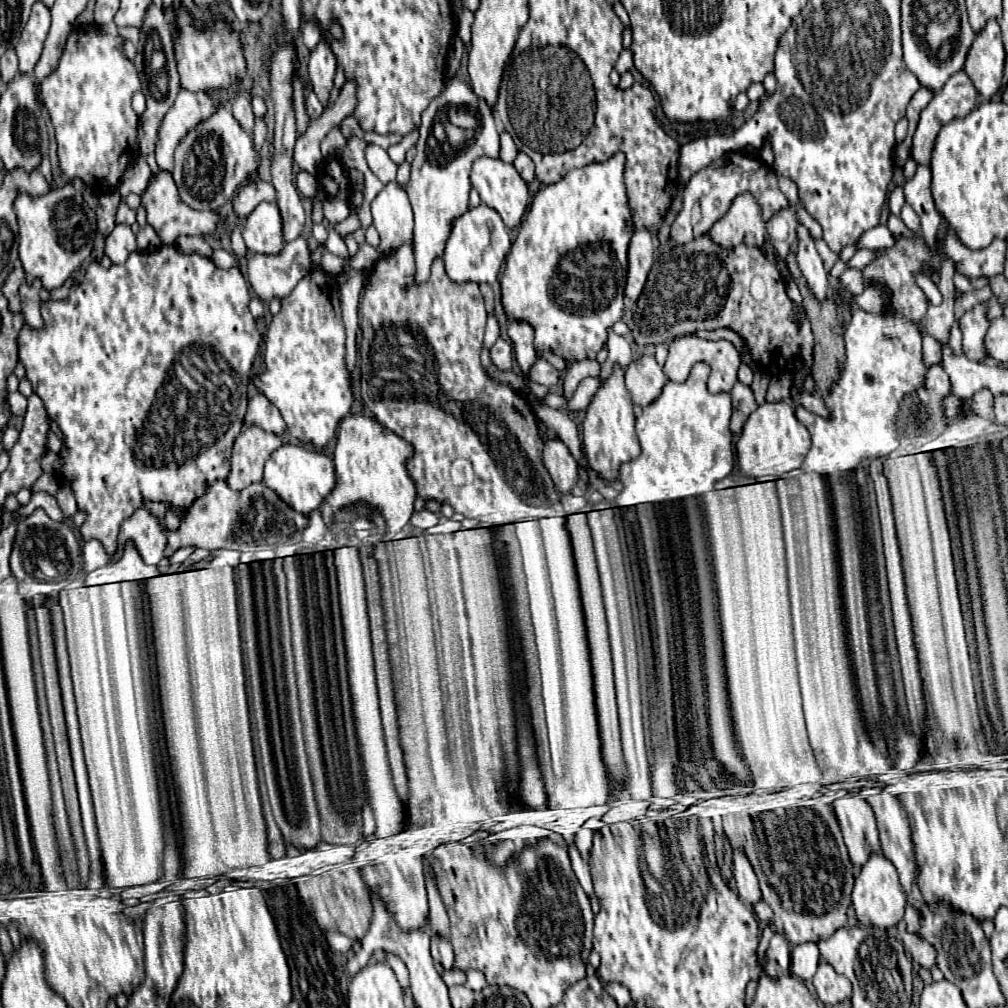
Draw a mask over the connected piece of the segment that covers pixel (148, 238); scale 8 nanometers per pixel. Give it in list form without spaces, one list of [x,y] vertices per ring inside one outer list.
[[[149,225],[137,233],[137,249],[141,253],[151,253],[151,251],[157,251],[159,247],[161,247],[161,241]]]

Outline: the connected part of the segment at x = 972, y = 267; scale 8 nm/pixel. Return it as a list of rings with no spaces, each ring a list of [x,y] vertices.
[[[947,233],[943,241],[935,243],[935,251],[951,259],[955,265],[955,271],[969,279],[999,275],[1003,271],[1005,249],[1007,249],[1007,243],[1001,239],[995,239],[987,249],[973,251],[965,247],[953,233]]]

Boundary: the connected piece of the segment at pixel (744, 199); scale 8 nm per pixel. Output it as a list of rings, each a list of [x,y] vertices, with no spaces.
[[[739,195],[725,217],[721,217],[707,233],[719,247],[735,247],[745,243],[749,247],[761,247],[765,243],[765,225],[759,215],[759,205],[751,195]]]

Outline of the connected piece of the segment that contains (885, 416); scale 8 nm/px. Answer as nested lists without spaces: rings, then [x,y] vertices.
[[[863,309],[853,313],[845,331],[847,359],[835,389],[827,397],[833,421],[809,413],[805,407],[795,409],[795,417],[807,427],[813,447],[805,457],[805,473],[829,475],[833,471],[853,471],[861,459],[883,457],[897,449],[895,415],[903,397],[923,385],[925,365],[921,355],[919,327],[899,317],[873,315]]]

